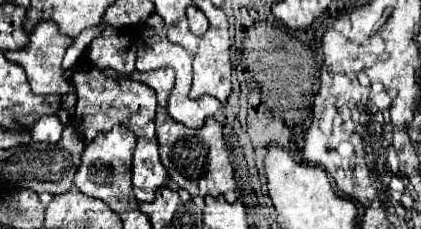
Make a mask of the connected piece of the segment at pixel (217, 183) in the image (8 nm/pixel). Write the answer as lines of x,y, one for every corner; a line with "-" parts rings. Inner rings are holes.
161,68
161,70
153,70
153,72
133,72
129,76
131,80
143,82
149,88
155,88
157,92
157,138
159,138
159,154
161,154
161,162
169,172
169,178
179,184
179,188
187,190
191,196
225,196
227,202
235,202
239,196
239,188
237,188
237,178
235,178
235,168
229,160
229,146
225,142
225,136
221,132
221,124
215,118
207,118
205,126
199,130
191,130
175,120
171,120
165,112
167,108
167,98
169,92
173,88
175,82
175,72
171,68

